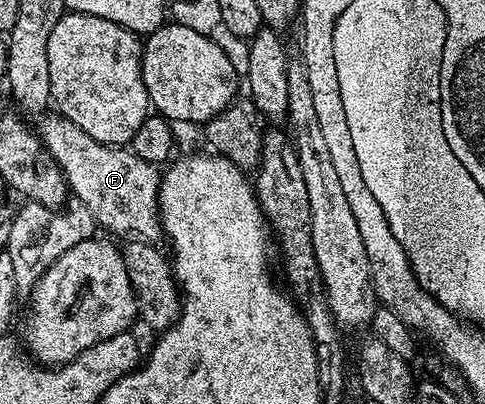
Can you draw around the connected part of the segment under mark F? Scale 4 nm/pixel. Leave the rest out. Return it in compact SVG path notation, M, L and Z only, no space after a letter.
M48 114L46 116L48 119L40 127L37 127L37 134L42 139L43 146L47 148L47 152L55 158L57 165L63 171L70 194L87 207L96 224L102 230L104 227L105 230L112 231L115 235L127 235L123 237L131 241L155 241L155 238L160 238L160 168L156 164L141 161L141 157L137 157L126 146L102 143L89 137L89 133L85 133L85 129L73 125L73 121L69 121L64 115L51 114Z

